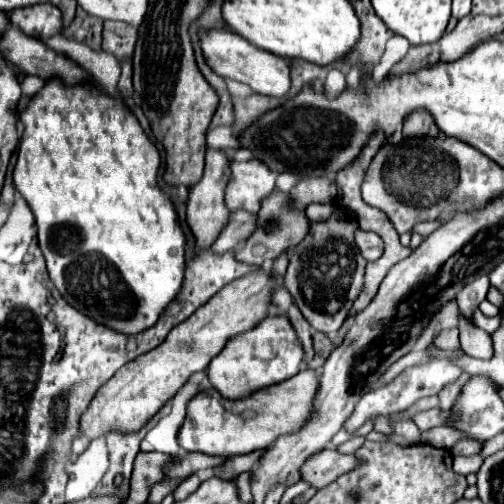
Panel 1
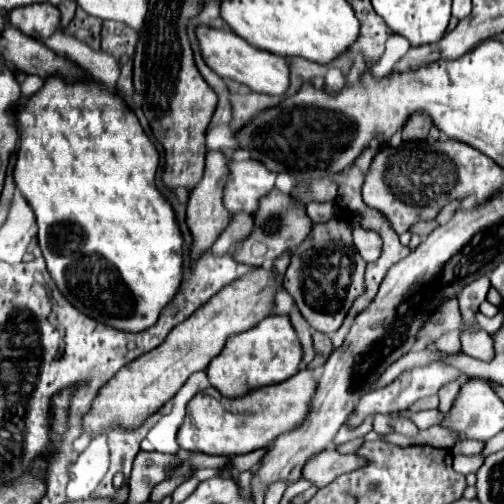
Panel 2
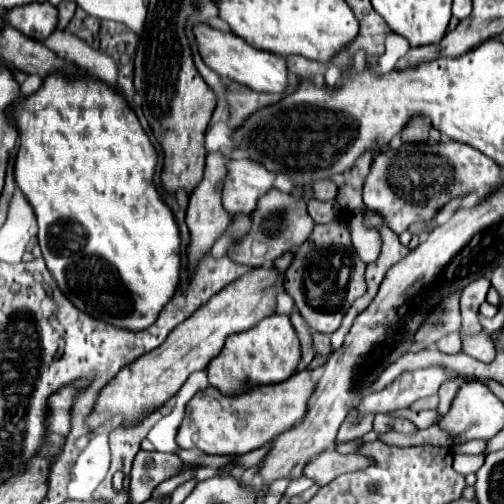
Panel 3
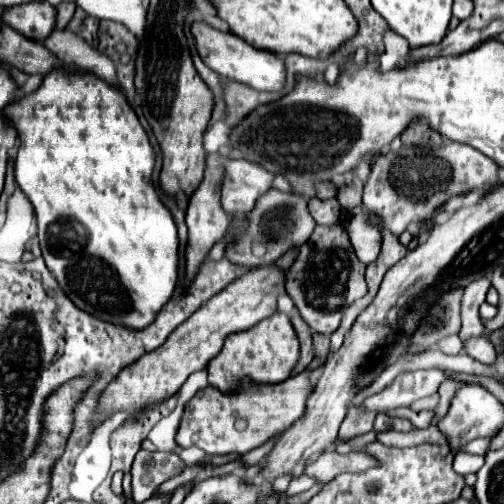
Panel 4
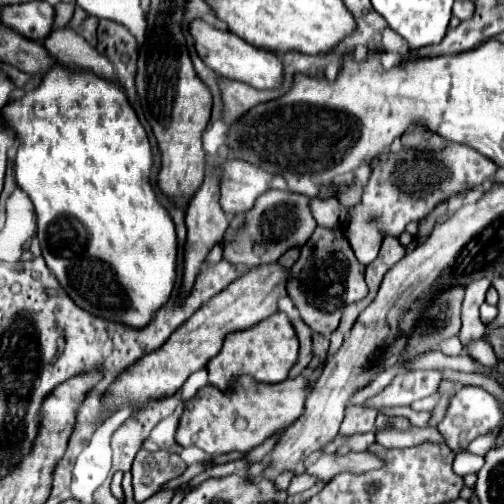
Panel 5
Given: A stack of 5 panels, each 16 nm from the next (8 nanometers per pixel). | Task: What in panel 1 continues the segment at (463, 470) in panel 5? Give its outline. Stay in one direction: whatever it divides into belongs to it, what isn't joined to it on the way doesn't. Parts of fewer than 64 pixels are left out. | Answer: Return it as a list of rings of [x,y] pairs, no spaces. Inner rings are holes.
[[[474,454],[474,456],[458,456],[458,458],[454,458],[454,470],[458,474],[462,474],[462,476],[468,476],[472,472],[478,472],[482,462],[484,460],[478,454]]]

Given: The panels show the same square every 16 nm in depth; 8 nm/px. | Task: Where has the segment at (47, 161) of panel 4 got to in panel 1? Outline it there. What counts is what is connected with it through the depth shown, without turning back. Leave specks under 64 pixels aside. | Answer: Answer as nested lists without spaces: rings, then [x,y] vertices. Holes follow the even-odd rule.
[[[56,80],[52,84],[46,82],[40,94],[36,94],[28,108],[22,112],[22,122],[24,122],[24,134],[18,146],[18,162],[12,172],[14,188],[20,192],[20,196],[26,200],[28,208],[32,210],[38,226],[38,240],[42,254],[48,264],[48,274],[56,290],[62,294],[62,298],[80,310],[84,316],[96,320],[102,326],[108,326],[120,334],[138,334],[154,326],[164,312],[164,308],[176,298],[180,292],[180,280],[184,280],[184,270],[186,270],[186,258],[184,258],[184,248],[186,248],[186,234],[180,228],[178,222],[178,212],[172,202],[172,198],[158,186],[158,170],[160,170],[160,154],[156,146],[150,142],[150,138],[144,134],[140,128],[138,120],[134,114],[126,108],[122,100],[112,100],[104,90],[100,92],[88,92],[88,88],[60,88]]]

